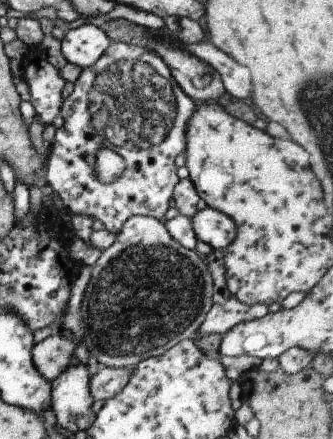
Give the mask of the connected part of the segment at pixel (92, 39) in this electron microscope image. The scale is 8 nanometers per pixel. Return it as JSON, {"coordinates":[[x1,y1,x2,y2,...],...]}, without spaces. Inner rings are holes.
{"coordinates":[[81,24,69,29,59,41,66,62,76,64,81,69,95,64,109,43,105,32,93,24]]}

